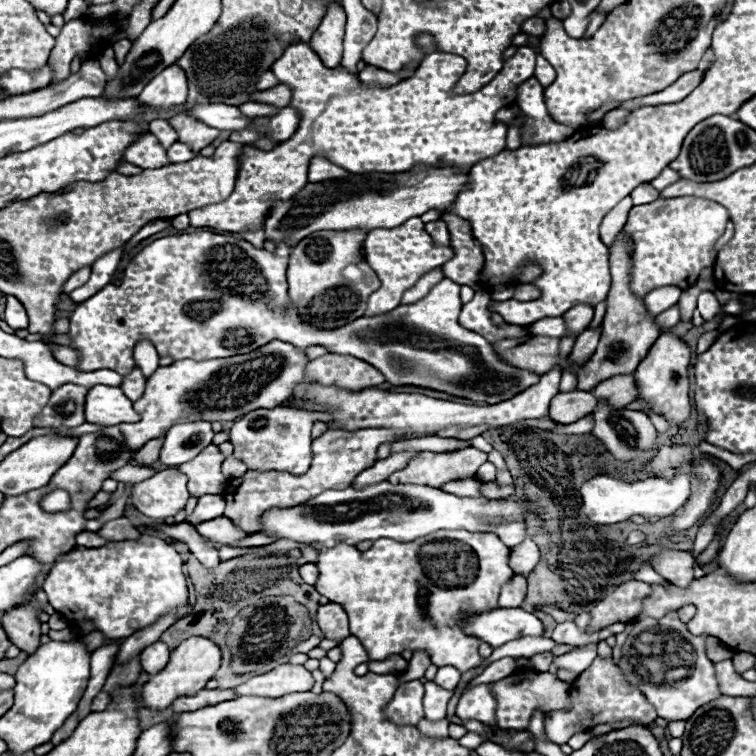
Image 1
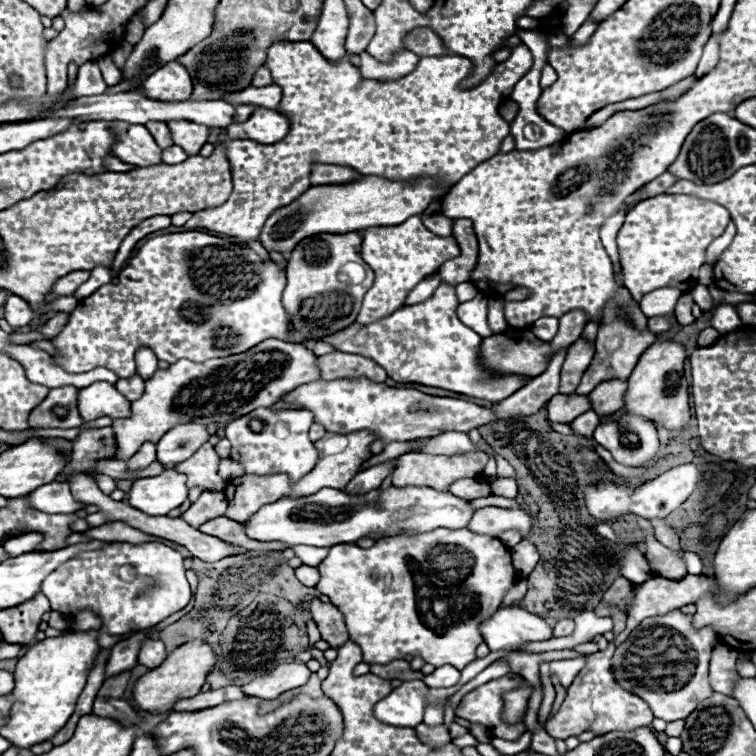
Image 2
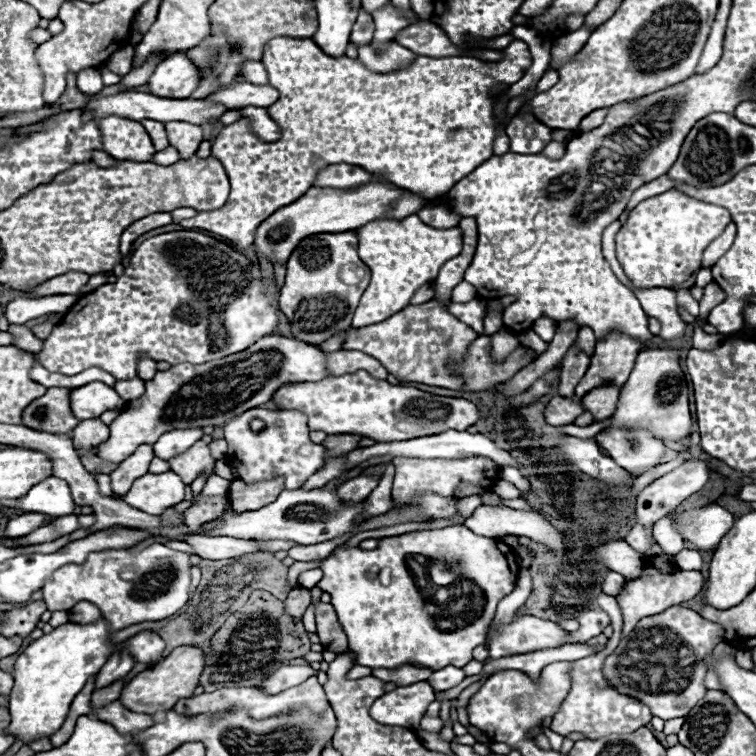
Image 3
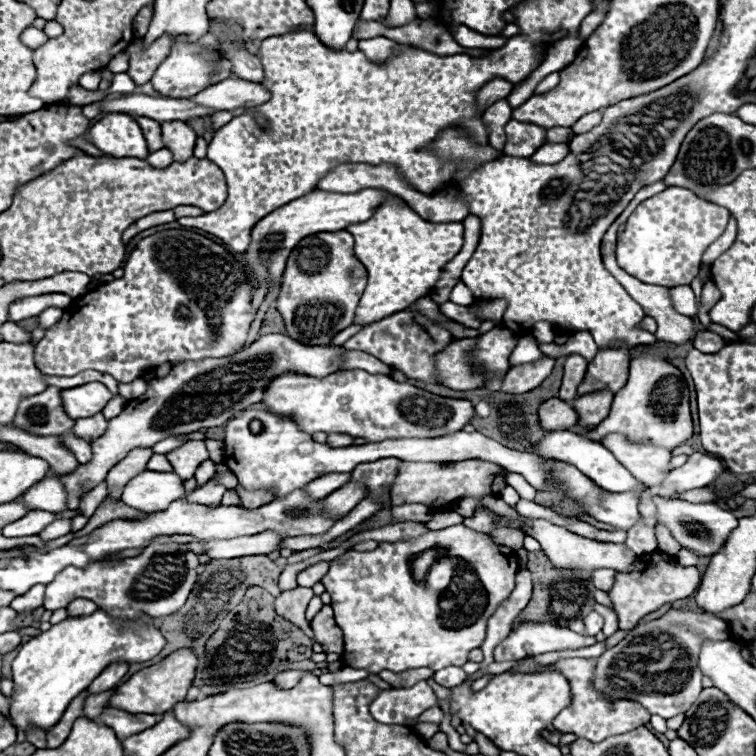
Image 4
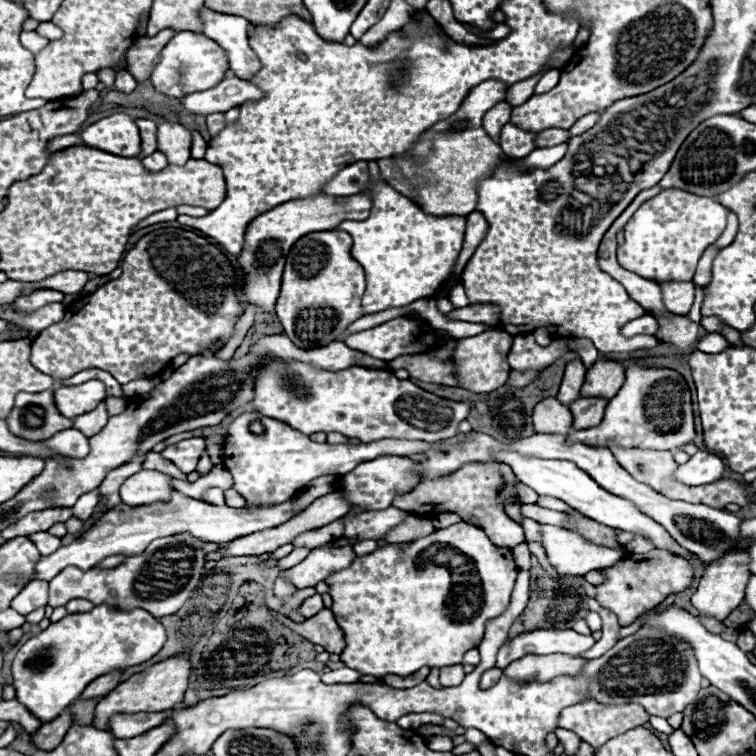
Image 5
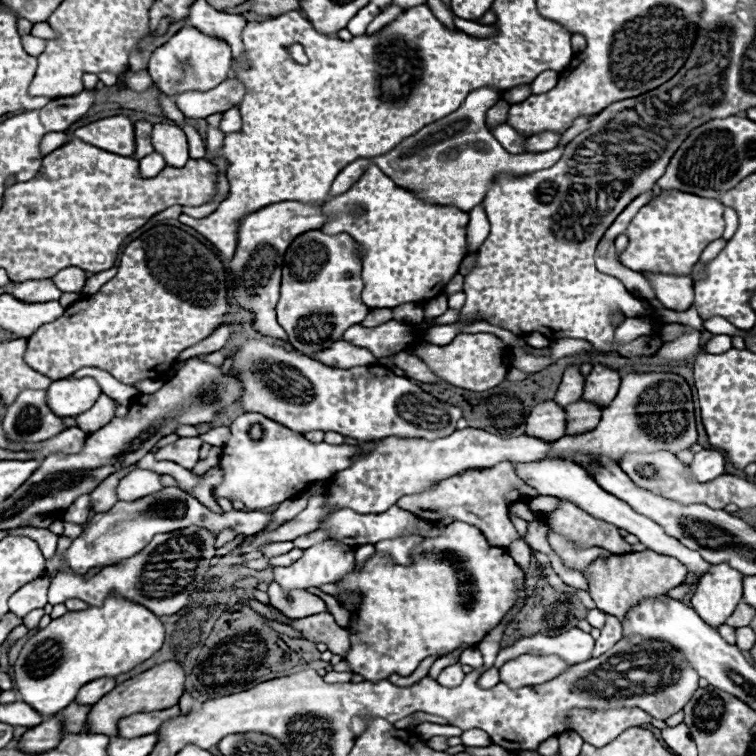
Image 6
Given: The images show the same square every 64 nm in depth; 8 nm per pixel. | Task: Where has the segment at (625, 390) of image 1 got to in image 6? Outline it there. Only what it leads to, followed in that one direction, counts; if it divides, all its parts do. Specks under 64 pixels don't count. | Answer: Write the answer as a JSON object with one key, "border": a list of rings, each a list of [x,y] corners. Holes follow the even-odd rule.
{"border":[[[586,400],[568,404],[564,410],[566,410],[566,436],[590,432],[598,424],[602,412],[598,406]]]}

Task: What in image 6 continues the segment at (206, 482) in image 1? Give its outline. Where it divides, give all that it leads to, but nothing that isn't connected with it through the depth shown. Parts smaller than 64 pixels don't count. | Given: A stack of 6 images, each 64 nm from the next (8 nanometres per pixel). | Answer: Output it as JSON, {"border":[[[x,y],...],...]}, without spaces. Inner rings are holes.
{"border":[[[198,436],[178,438],[174,444],[158,448],[158,452],[154,452],[154,456],[156,456],[156,460],[170,460],[170,462],[176,462],[176,464],[192,470],[194,464],[198,462],[200,446],[202,446],[202,440]]]}

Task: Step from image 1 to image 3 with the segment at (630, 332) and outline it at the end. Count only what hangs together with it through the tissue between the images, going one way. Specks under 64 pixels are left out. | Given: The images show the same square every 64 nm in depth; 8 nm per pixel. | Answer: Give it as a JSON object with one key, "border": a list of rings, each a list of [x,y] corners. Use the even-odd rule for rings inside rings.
{"border":[[[616,332],[606,336],[606,340],[598,340],[590,368],[576,386],[576,394],[584,396],[602,384],[622,386],[628,380],[636,354],[642,350],[642,346],[644,342],[634,342],[630,336]]]}

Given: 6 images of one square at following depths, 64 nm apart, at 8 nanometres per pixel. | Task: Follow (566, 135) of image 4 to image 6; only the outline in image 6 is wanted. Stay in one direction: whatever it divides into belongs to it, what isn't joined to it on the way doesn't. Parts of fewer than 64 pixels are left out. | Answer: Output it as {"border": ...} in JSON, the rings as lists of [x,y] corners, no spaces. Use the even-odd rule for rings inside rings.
{"border":[[[543,132],[530,136],[526,139],[526,150],[524,152],[546,152],[546,150],[552,150],[558,146],[558,140],[560,136],[554,134],[554,132]]]}

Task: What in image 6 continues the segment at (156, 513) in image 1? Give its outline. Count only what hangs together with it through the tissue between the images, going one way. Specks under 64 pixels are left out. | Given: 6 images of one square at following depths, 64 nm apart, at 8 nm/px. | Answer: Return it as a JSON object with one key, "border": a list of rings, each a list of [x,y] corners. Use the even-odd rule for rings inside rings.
{"border":[[[136,468],[136,470],[128,472],[124,478],[120,478],[120,482],[116,486],[116,496],[118,496],[118,500],[130,502],[130,500],[148,496],[150,492],[158,492],[158,488],[162,488],[160,474]]]}

